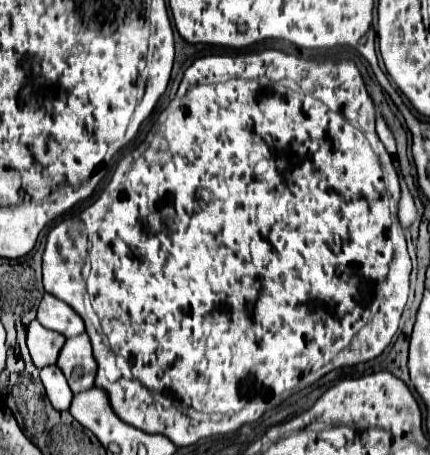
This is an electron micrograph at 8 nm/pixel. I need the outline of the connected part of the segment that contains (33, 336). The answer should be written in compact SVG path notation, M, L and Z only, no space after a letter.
M33 320L29 324L27 346L29 346L31 358L37 368L45 368L49 364L55 364L63 344L65 344L65 336L59 336L57 332L51 332L51 330L45 330L37 320Z

